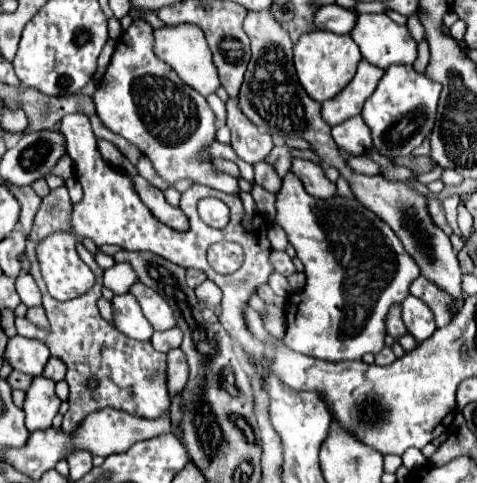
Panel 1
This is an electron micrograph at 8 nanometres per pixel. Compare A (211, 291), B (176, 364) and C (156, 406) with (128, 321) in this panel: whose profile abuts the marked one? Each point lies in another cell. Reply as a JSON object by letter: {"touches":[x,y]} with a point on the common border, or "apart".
{"A":"apart","B":"apart","C":{"touches":[128,336]}}

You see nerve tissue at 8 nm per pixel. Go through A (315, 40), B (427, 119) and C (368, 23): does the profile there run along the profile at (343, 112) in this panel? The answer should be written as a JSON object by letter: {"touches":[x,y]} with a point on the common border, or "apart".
{"A":{"touches":[345,85]},"B":{"touches":[371,93]},"C":{"touches":[373,64]}}

